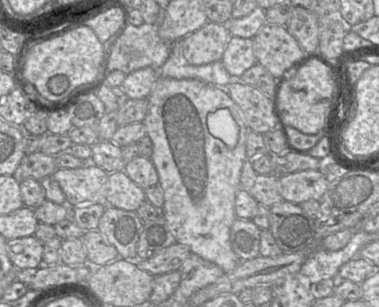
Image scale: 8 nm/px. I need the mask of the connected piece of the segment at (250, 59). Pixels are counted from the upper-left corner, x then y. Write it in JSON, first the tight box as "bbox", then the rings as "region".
{"bbox":[221,36,257,79],"region":[[[231,36],[221,62],[233,79],[239,79],[247,69],[257,63],[253,39]]]}

